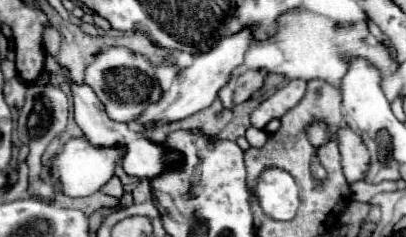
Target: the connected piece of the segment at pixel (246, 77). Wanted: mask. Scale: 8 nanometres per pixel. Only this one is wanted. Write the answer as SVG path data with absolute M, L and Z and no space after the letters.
M249 69L249 71L245 71L243 75L239 75L233 101L235 101L235 103L243 103L243 101L247 101L253 93L257 93L257 91L263 87L263 83L265 83L265 75L267 75L267 73L261 71L261 69Z

